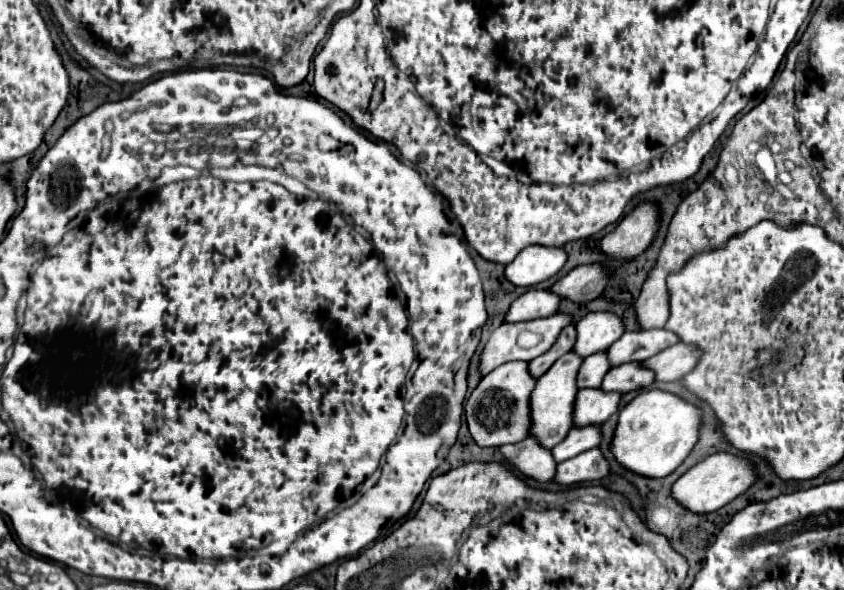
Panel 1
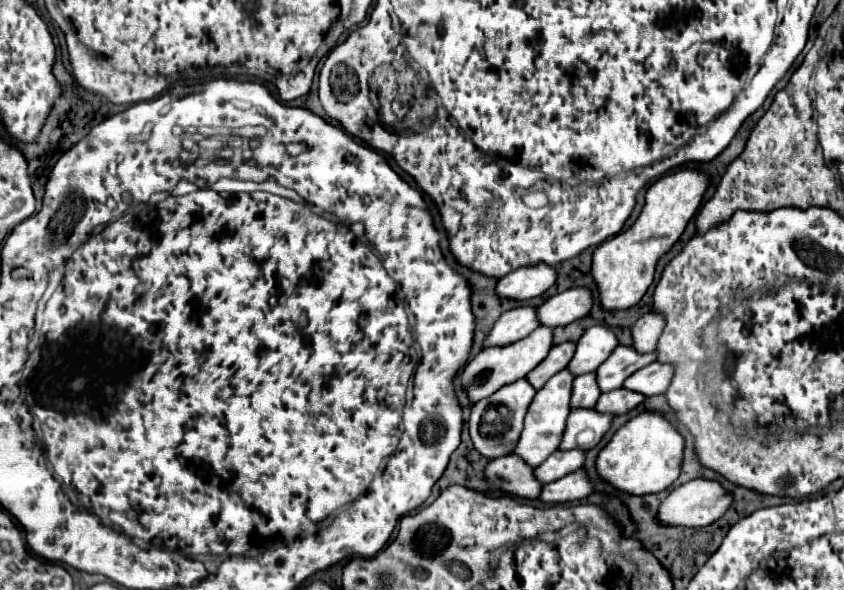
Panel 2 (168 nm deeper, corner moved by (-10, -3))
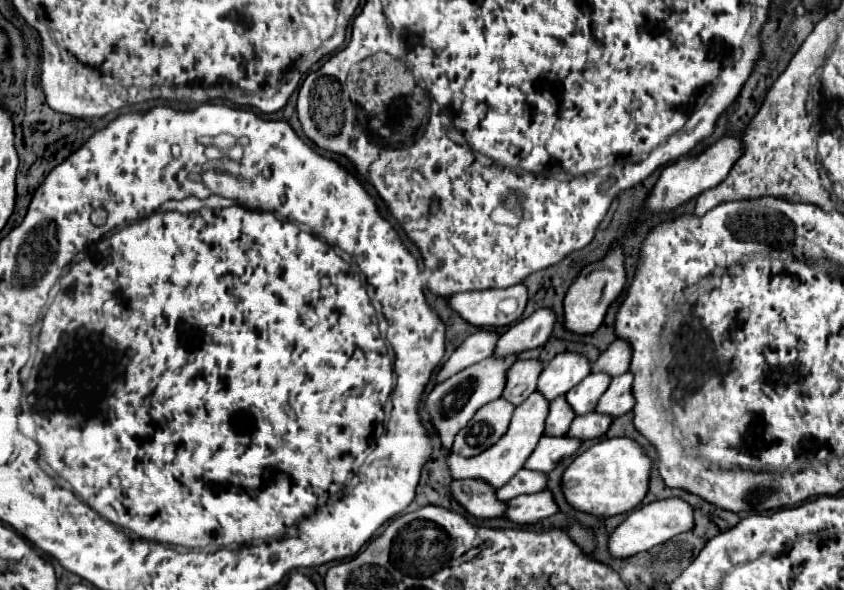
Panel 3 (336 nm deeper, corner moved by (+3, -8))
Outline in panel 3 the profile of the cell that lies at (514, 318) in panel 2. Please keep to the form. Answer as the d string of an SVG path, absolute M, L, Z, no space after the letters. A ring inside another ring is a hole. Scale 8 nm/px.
M477 330L475 334L471 334L453 354L451 358L441 366L439 374L437 374L437 384L445 382L447 378L451 378L453 374L461 372L461 368L467 368L471 364L477 364L485 358L491 356L495 344L497 344L499 336L491 330Z

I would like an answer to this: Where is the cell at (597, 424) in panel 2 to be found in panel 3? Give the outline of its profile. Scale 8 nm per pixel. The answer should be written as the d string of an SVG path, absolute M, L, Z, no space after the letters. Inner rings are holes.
M543 436L537 444L537 448L533 450L533 456L529 456L529 460L525 462L523 468L527 470L535 470L535 472L551 472L561 460L569 458L571 454L577 452L577 448L581 446L579 440L575 438L553 438L553 436Z

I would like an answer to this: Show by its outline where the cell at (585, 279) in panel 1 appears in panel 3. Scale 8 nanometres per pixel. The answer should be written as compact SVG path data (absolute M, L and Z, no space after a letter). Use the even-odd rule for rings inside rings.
M541 308L533 312L529 318L515 322L497 340L493 358L505 358L511 354L521 354L525 350L543 346L551 336L553 324L555 324L555 314L553 310L547 308Z

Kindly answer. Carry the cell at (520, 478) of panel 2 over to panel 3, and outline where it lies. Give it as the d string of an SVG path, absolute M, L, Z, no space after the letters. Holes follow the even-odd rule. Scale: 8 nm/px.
M455 480L451 484L451 494L455 502L477 520L499 518L507 506L505 502L497 500L495 488L481 480Z

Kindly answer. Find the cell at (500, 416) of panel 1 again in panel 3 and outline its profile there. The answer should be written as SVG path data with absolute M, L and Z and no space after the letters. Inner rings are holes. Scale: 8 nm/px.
M501 398L479 408L469 424L455 436L451 452L459 456L477 456L493 446L507 432L513 410L515 406Z

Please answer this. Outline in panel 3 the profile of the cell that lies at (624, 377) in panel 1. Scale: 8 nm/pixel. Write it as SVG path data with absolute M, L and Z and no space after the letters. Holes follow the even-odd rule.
M589 412L585 416L577 416L571 422L571 428L569 428L567 436L585 442L585 440L593 440L593 438L603 436L609 426L611 426L611 418L609 416L597 414L597 412Z

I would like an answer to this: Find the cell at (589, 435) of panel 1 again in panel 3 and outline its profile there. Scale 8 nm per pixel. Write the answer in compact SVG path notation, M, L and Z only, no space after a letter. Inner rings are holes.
M521 468L503 488L497 490L497 498L501 502L509 502L511 498L521 496L521 494L541 492L545 486L547 486L547 476L543 472L533 472L533 470Z

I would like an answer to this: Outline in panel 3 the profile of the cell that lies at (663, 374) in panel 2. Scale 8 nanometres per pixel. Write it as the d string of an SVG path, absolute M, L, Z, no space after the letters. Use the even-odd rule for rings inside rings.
M629 372L613 378L609 388L601 396L595 412L607 414L611 418L619 418L619 416L631 412L633 404L635 404L633 394L631 394L631 382L633 382L633 376Z

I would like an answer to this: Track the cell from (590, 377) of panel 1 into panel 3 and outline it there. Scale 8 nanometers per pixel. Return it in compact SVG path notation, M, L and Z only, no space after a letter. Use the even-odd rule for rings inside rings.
M559 398L549 404L549 416L545 420L545 426L547 426L545 434L547 436L561 436L569 430L569 424L575 418L575 414L569 412L567 406L569 404L565 402L565 398Z

